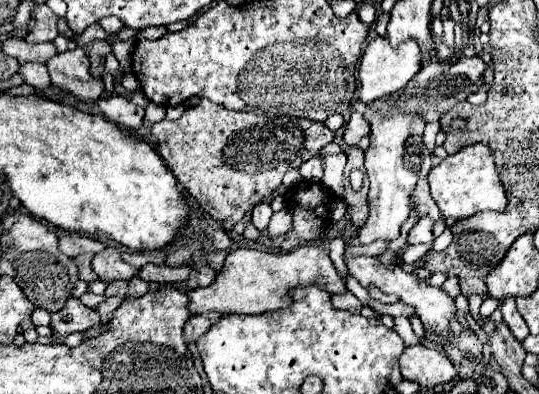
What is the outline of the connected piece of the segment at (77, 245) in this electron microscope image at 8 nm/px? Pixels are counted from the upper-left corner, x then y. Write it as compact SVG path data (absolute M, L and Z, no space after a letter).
M66 234L66 236L60 236L58 240L60 244L60 250L66 254L66 256L78 256L82 252L102 252L106 248L106 244L102 244L100 240L94 240L94 238L88 238L88 236L82 236L82 234Z

